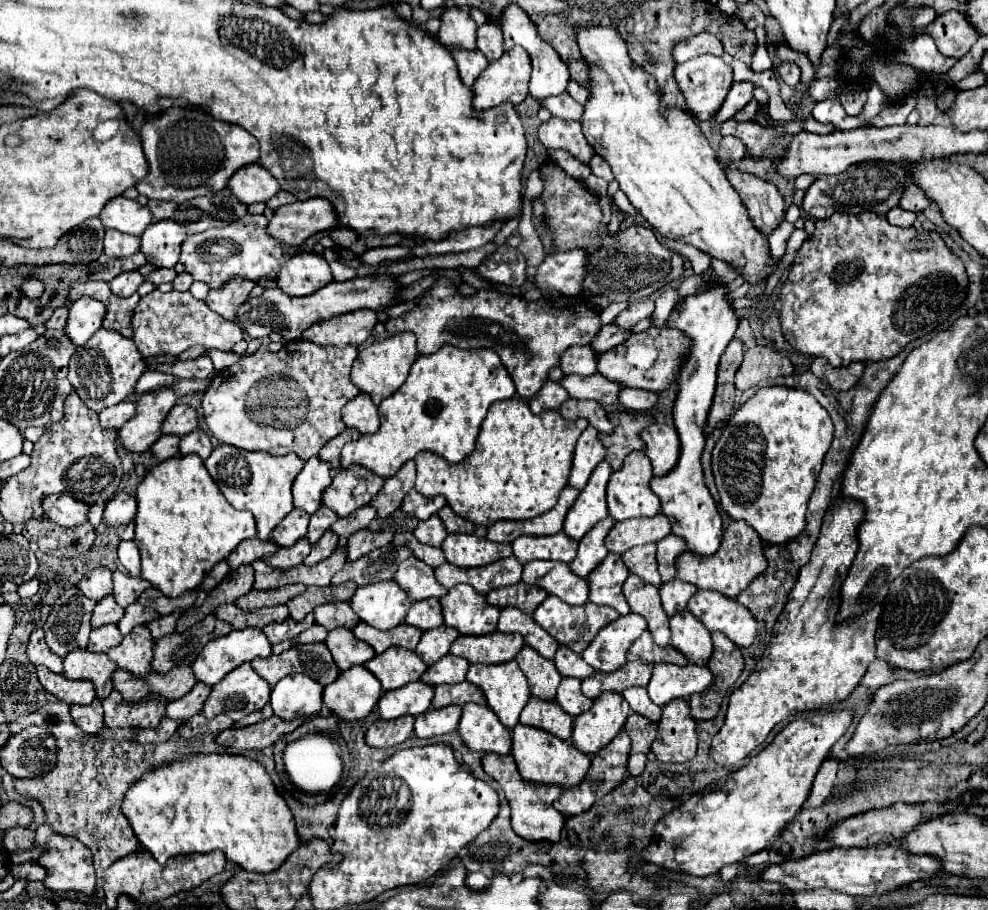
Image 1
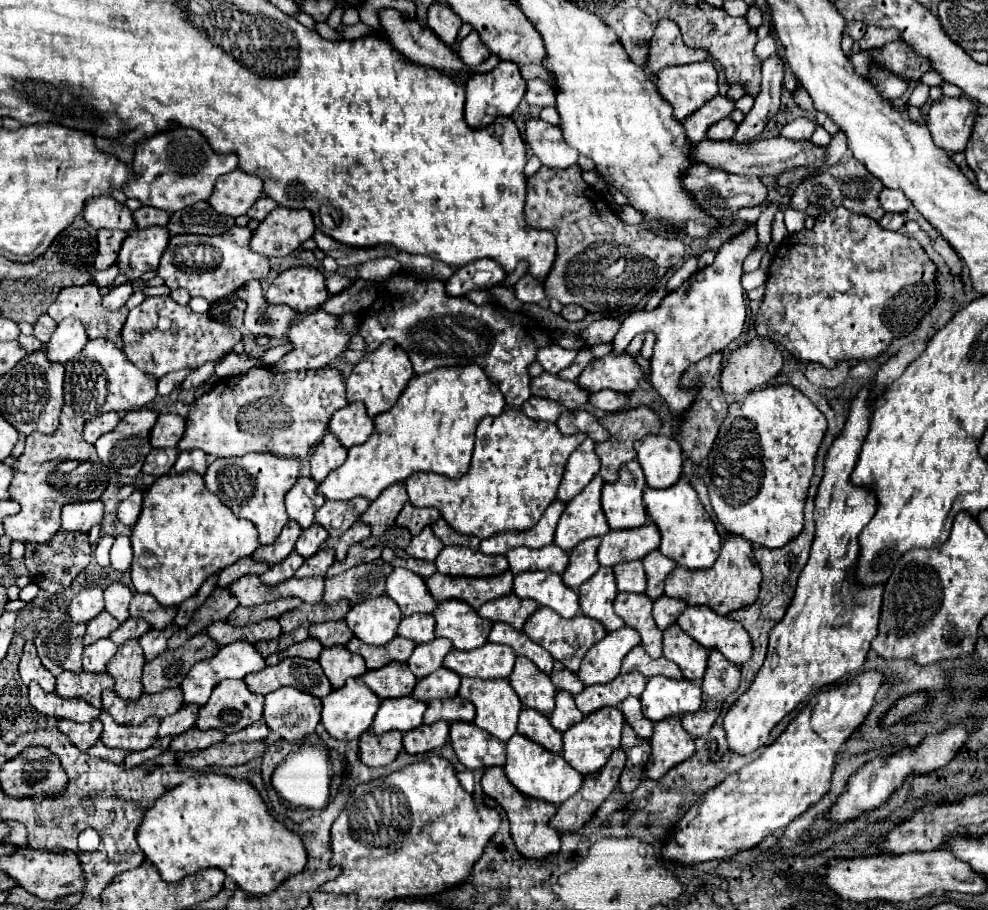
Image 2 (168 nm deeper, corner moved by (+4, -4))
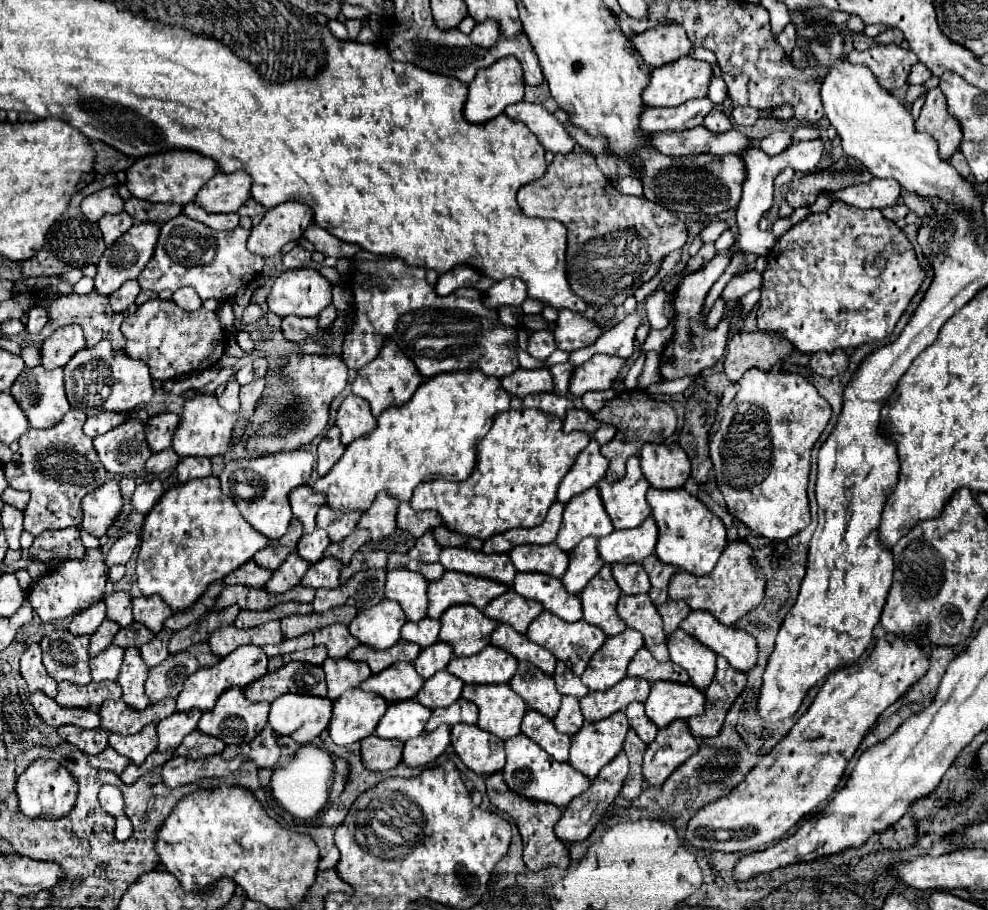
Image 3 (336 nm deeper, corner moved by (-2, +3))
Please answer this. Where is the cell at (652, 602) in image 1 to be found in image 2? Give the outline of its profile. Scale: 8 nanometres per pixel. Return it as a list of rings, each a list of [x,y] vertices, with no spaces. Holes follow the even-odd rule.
[[[620,592],[614,600],[614,612],[626,622],[626,626],[638,630],[642,646],[650,658],[662,656],[662,632],[652,618],[652,602],[648,596]]]

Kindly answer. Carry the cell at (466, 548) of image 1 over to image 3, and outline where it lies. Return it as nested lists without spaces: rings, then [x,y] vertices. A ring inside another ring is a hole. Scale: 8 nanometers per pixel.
[[[444,547],[440,553],[440,563],[448,571],[470,573],[486,579],[494,579],[506,583],[508,587],[514,581],[516,569],[508,557],[508,553],[482,553],[466,547]]]

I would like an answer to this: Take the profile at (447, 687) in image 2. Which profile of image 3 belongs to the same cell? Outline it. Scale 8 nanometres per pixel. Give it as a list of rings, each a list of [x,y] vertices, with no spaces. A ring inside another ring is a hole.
[[[442,671],[442,673],[430,677],[430,681],[424,681],[416,699],[428,709],[448,707],[460,697],[462,687],[464,685],[462,685],[462,681],[458,681],[458,677],[450,677],[450,673]]]

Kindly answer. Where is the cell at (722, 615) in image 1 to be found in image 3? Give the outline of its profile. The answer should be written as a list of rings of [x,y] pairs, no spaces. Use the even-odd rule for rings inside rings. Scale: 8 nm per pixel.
[[[692,611],[680,627],[714,653],[724,655],[740,671],[750,671],[756,663],[758,647],[754,637],[734,625],[720,625],[708,611]]]

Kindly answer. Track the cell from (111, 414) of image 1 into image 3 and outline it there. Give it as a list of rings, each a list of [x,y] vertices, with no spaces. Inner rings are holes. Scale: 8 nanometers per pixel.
[[[100,413],[100,415],[88,417],[84,423],[84,433],[94,439],[96,435],[110,431],[112,427],[118,427],[126,419],[128,419],[128,413]]]

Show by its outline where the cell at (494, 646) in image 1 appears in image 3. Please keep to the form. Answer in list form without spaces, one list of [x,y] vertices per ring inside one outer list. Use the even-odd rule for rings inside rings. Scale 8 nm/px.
[[[488,645],[474,657],[452,657],[446,667],[464,683],[508,683],[516,673],[518,661],[510,653]]]

